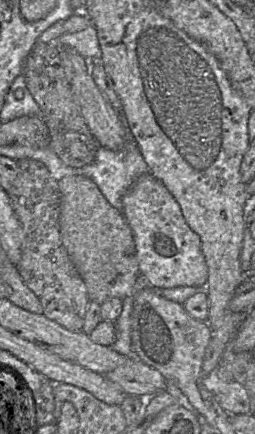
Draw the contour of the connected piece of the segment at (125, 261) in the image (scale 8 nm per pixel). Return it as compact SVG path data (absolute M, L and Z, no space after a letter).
M66 176L58 186L62 242L86 285L90 301L101 305L110 298L123 300L133 294L140 269L134 235L123 212L113 207L86 176Z

